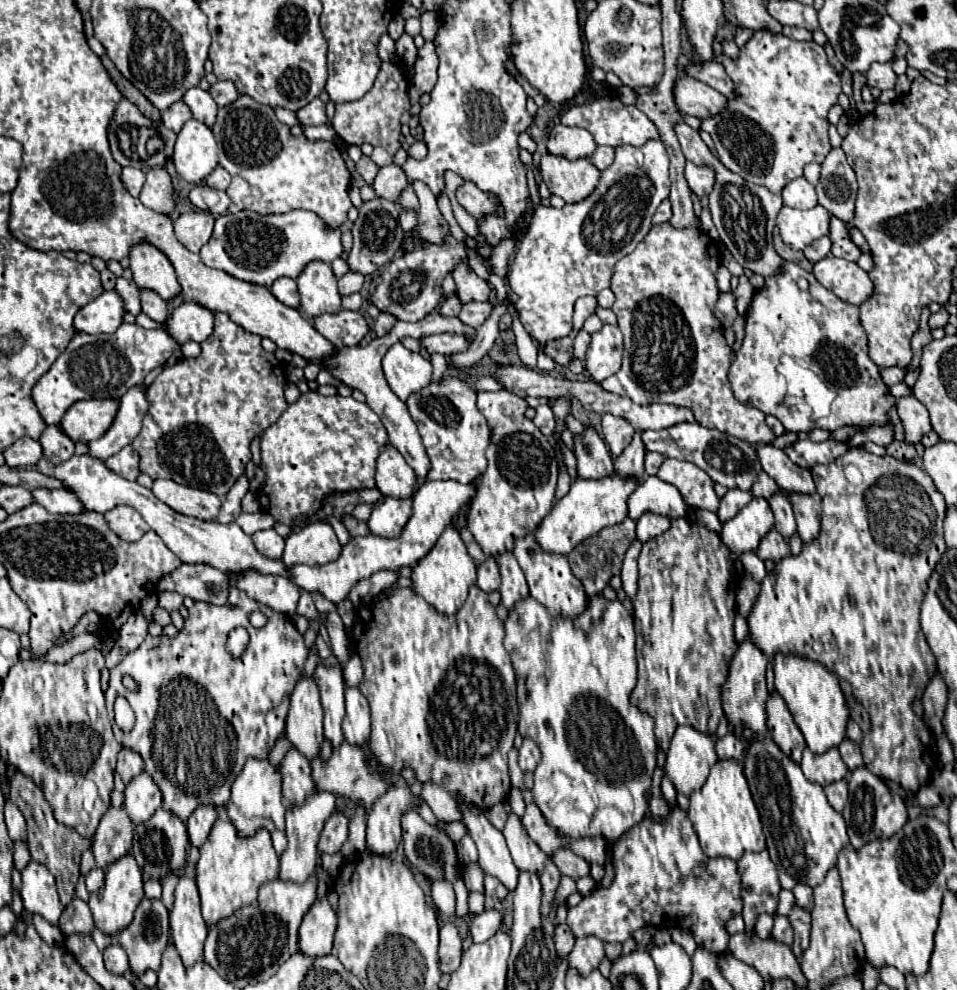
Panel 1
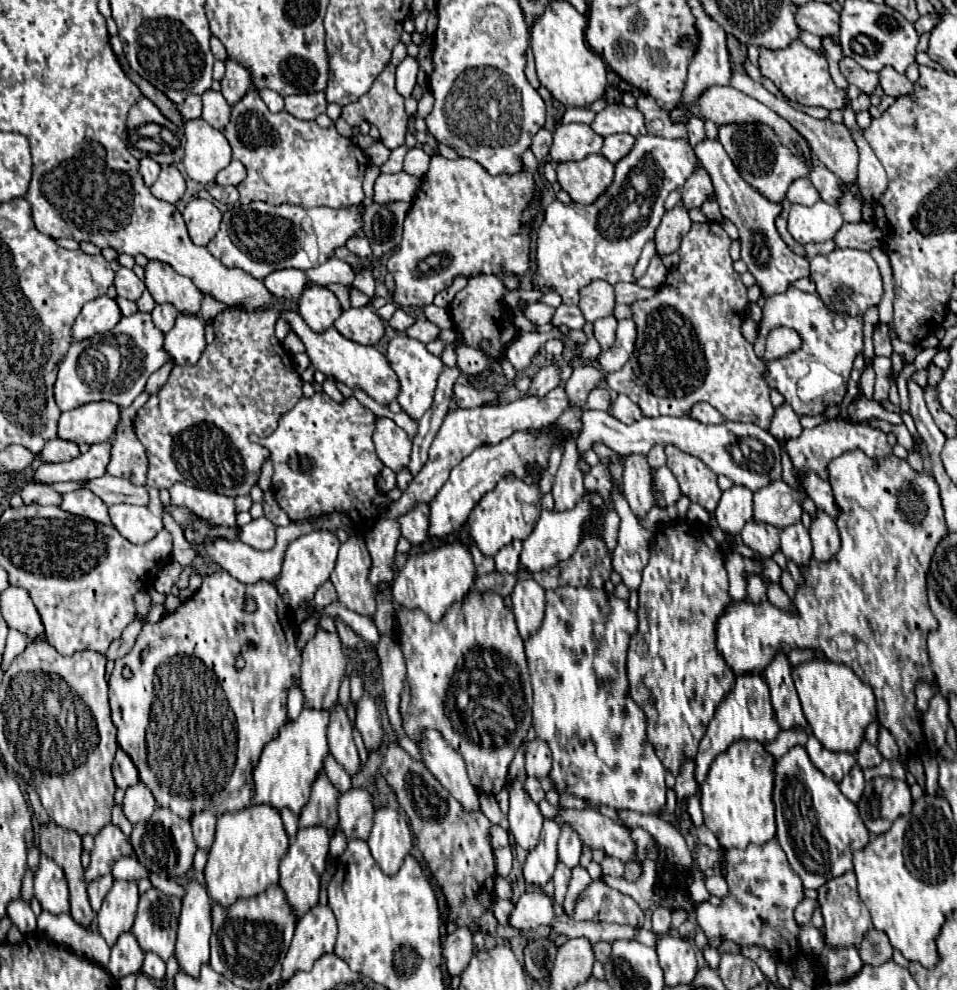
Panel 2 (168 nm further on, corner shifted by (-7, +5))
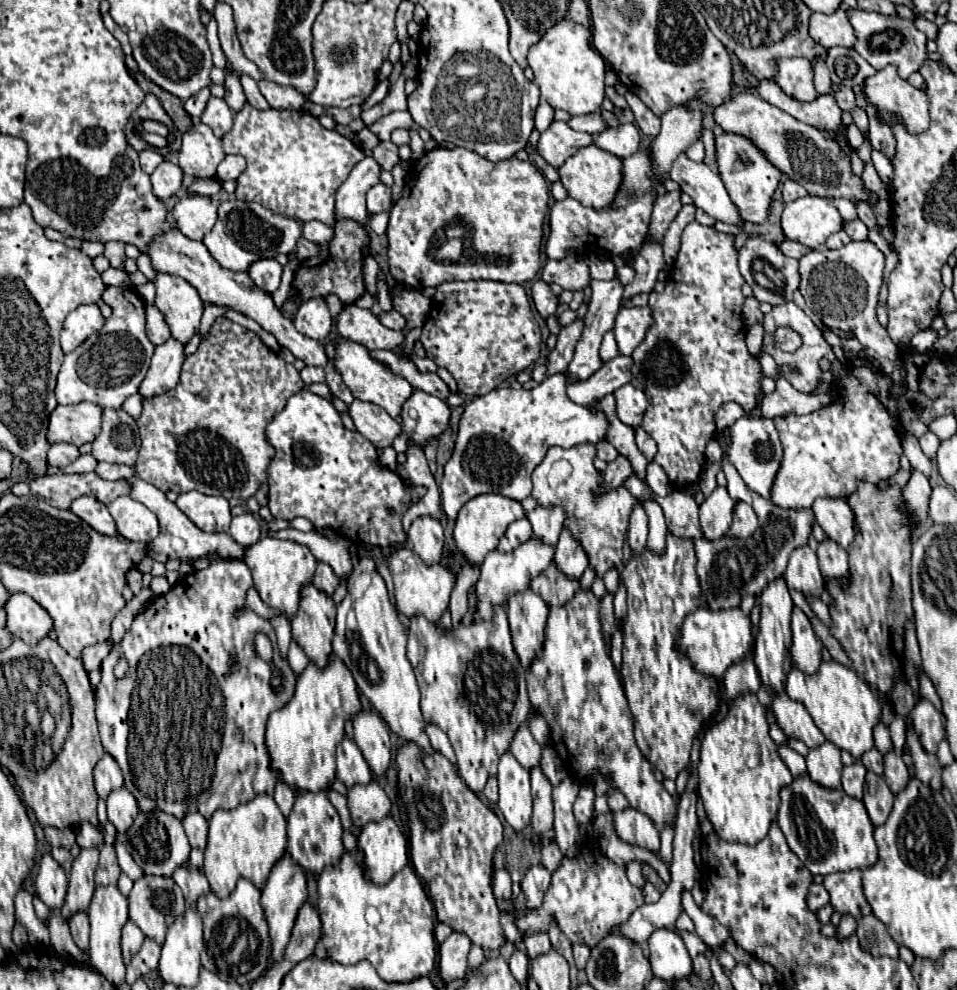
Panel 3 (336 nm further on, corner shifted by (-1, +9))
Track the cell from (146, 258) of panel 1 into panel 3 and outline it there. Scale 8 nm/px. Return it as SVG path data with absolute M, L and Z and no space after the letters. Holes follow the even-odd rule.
M157 274L153 282L157 286L155 306L163 314L171 336L181 344L187 344L199 330L203 314L203 302L197 290L187 280L169 274Z

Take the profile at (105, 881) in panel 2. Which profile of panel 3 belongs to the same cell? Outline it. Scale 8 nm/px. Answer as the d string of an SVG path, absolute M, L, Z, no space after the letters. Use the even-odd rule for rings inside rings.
M103 800L97 802L97 816L105 830L105 842L99 846L99 866L95 870L95 884L109 886L109 884L117 884L121 868L117 864L117 854L115 854L115 828L111 826L111 822L107 822Z

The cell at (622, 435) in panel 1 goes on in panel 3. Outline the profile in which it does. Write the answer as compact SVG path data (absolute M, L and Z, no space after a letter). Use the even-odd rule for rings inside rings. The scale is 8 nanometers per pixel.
M625 384L619 390L615 390L615 398L617 398L617 414L621 422L637 428L649 406L645 392L635 388L633 384Z

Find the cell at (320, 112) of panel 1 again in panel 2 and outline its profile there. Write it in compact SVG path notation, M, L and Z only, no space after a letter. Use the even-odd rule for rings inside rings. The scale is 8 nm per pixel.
M325 92L287 96L285 98L285 110L299 120L315 120L319 114L323 114L327 110Z

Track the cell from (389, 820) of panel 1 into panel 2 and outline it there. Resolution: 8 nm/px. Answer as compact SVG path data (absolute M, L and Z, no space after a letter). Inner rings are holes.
M389 806L373 816L373 828L367 838L371 856L385 874L395 874L413 846L413 834L405 816Z

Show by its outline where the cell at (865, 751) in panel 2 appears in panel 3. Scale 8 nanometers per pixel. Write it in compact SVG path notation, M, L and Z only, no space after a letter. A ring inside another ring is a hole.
M873 748L873 750L869 750L867 754L863 754L861 756L861 762L863 762L863 766L867 768L867 770L871 770L871 772L875 772L875 774L883 774L883 754L877 750L877 748Z

